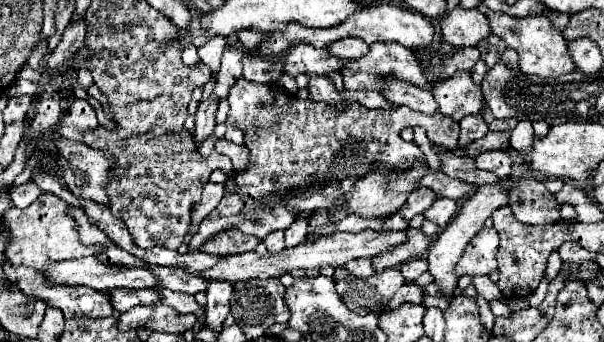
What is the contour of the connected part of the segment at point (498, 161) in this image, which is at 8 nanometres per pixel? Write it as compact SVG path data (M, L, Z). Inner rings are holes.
M489 150L475 158L475 164L479 170L489 170L499 178L513 174L513 160L507 150Z

